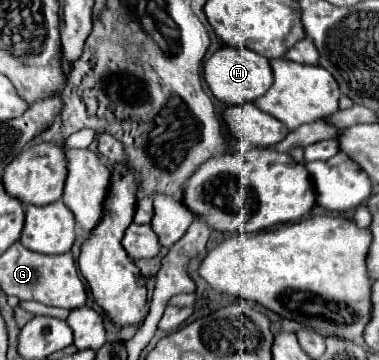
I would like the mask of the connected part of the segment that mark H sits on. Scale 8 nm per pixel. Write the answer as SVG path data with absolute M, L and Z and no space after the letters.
M220 47L206 63L204 63L204 81L214 99L218 99L226 107L236 107L242 103L250 103L256 97L264 95L272 85L272 69L266 57L252 53L250 49L232 49Z

